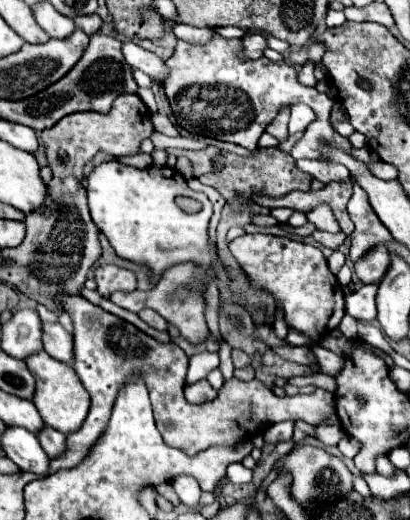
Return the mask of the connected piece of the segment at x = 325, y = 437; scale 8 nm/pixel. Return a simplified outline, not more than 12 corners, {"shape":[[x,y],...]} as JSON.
{"shape":[[318,425],[318,439],[324,445],[338,445],[344,435],[340,425]]}

